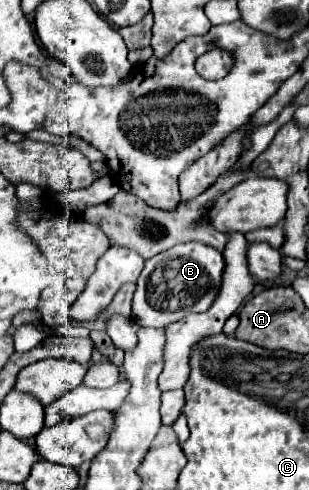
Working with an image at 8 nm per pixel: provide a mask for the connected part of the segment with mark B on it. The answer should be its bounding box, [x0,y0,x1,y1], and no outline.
[133,242,225,328]

